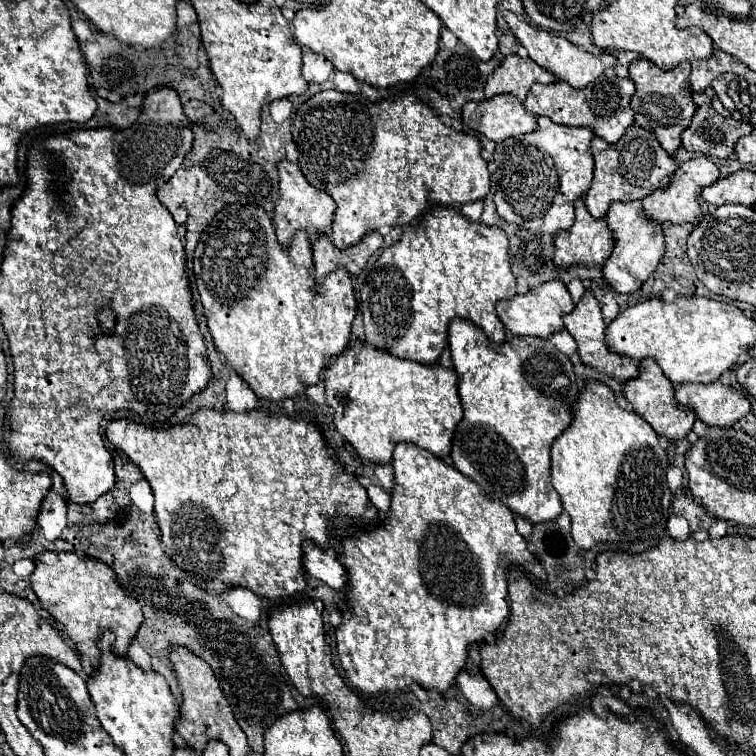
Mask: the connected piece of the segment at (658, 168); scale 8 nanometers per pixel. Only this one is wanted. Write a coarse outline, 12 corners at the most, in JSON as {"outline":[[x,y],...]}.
{"outline":[[635,125],[613,145],[593,137],[585,205],[603,219],[615,201],[667,187],[677,161]]}

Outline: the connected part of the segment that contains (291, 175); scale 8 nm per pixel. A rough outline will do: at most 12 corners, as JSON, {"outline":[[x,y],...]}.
{"outline":[[279,163],[273,221],[281,247],[295,233],[331,231],[335,201],[299,167]]}

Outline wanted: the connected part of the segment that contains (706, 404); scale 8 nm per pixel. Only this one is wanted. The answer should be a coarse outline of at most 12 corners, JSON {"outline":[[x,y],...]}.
{"outline":[[721,383],[675,389],[707,427],[731,427],[749,399]]}

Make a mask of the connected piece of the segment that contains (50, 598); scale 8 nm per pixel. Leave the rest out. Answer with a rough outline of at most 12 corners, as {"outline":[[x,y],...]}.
{"outline":[[43,551],[31,587],[93,667],[127,657],[139,603],[105,563]]}

